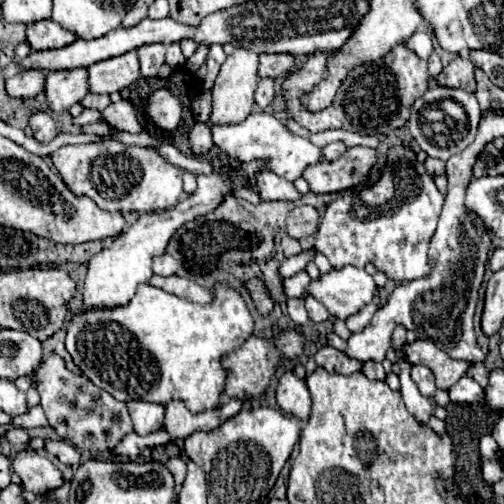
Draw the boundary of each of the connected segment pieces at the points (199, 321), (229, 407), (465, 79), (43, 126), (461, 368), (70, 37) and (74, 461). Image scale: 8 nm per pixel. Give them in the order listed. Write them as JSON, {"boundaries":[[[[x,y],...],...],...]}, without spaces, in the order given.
{"boundaries":[[[[144,283],[138,285],[136,295],[128,305],[110,309],[82,309],[74,313],[66,335],[66,351],[72,355],[72,361],[78,365],[82,375],[124,403],[132,399],[152,403],[184,399],[186,407],[196,413],[220,405],[226,379],[220,359],[238,349],[252,335],[252,329],[252,315],[248,313],[242,297],[228,285],[214,287],[214,301],[210,305],[196,305]]],[[[228,399],[228,401],[222,405],[220,419],[222,419],[222,421],[230,419],[232,415],[236,415],[236,413],[242,409],[242,405],[244,405],[244,401],[242,401],[242,399]]],[[[456,57],[454,61],[448,63],[446,69],[436,77],[438,85],[444,87],[458,87],[464,91],[474,93],[476,91],[476,81],[474,81],[474,63],[464,57]]],[[[42,111],[32,113],[30,115],[30,127],[34,131],[34,139],[42,145],[48,145],[56,137],[56,125],[48,113],[42,113]]],[[[416,339],[414,343],[404,343],[402,353],[410,365],[426,365],[434,377],[436,385],[442,391],[448,391],[470,367],[470,363],[450,359],[442,349],[438,349],[432,341]]],[[[44,19],[40,23],[30,23],[26,31],[26,39],[34,51],[46,51],[46,49],[60,49],[70,43],[74,43],[78,37],[54,23],[52,19]]],[[[46,441],[46,451],[56,455],[64,465],[70,465],[70,467],[80,465],[80,453],[70,443],[64,443],[64,441]]]]}

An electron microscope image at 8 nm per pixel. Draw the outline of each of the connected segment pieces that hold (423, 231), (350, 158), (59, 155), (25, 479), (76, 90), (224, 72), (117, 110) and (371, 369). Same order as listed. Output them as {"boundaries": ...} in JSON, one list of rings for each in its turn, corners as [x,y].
{"boundaries":[[[[390,147],[382,175],[372,187],[366,187],[358,193],[356,191],[340,193],[340,197],[328,205],[314,239],[314,247],[316,251],[328,257],[334,269],[340,269],[344,265],[354,265],[362,269],[366,263],[372,263],[378,271],[386,273],[388,279],[394,281],[420,279],[432,271],[428,259],[428,243],[432,233],[436,231],[442,205],[444,205],[444,195],[436,189],[434,179],[428,175],[424,163],[416,159],[416,153],[410,147]]],[[[350,147],[336,161],[320,159],[318,163],[308,165],[302,177],[308,181],[314,193],[334,193],[364,183],[374,161],[376,161],[374,149]]],[[[116,139],[66,145],[56,149],[50,159],[72,193],[90,197],[104,211],[162,211],[174,207],[184,193],[180,169],[152,149],[124,145]]],[[[34,449],[18,451],[12,457],[12,471],[20,477],[24,489],[34,495],[52,491],[64,483],[64,477],[56,465],[52,465],[46,457],[38,455]]],[[[60,69],[46,75],[46,99],[50,109],[68,111],[88,95],[88,69]]],[[[234,49],[232,55],[228,55],[226,63],[222,65],[218,79],[212,87],[212,115],[210,115],[210,123],[242,123],[254,107],[254,91],[258,85],[260,77],[258,77],[258,53],[250,51],[250,49]]],[[[122,99],[118,103],[112,103],[108,105],[104,111],[102,111],[102,119],[120,129],[120,131],[128,131],[128,133],[140,133],[142,131],[142,123],[138,119],[138,113],[136,113],[136,107],[132,105],[132,101],[128,99]]],[[[373,360],[367,361],[363,364],[362,372],[366,377],[372,380],[385,381],[386,373],[384,371],[383,365],[380,362]]]]}

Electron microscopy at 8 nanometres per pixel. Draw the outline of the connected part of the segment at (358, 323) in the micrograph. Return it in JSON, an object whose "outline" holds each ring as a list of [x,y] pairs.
{"outline":[[[378,290],[376,291],[370,304],[366,305],[366,307],[362,307],[356,315],[350,315],[350,317],[346,319],[346,327],[348,327],[350,331],[362,331],[362,329],[370,323],[370,319],[372,319],[374,313],[379,307],[380,296]]]}

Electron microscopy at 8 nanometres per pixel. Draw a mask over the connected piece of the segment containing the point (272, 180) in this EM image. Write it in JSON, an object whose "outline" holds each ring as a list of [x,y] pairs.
{"outline":[[[264,171],[256,177],[256,187],[254,187],[262,199],[266,201],[296,201],[302,195],[294,189],[294,185],[286,179],[280,179],[272,171]]]}

